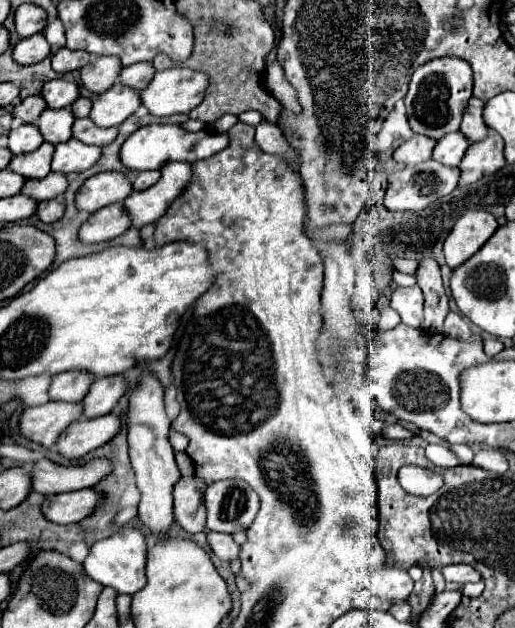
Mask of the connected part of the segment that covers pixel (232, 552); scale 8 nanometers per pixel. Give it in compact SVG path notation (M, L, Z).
M208 533L208 545L210 549L224 561L232 561L238 557L240 547L234 543L232 535L222 535L222 533Z

